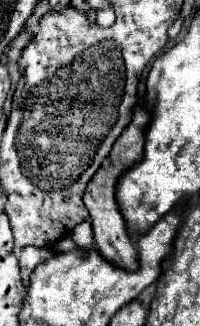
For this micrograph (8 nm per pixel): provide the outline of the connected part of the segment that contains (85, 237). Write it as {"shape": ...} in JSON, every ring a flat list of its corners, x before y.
{"shape":[[83,221,79,223,73,231,71,231,71,239,75,241,75,245,83,251,91,251,93,249,93,233,91,233,91,223]]}

